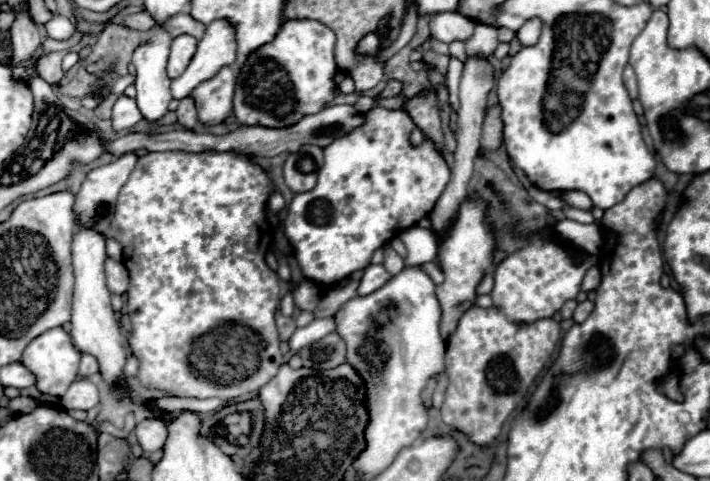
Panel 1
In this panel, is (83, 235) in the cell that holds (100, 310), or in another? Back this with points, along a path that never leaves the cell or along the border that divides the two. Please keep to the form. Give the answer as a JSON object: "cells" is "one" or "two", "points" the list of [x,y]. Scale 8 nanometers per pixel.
{"cells":"one","points":[[89,273]]}

